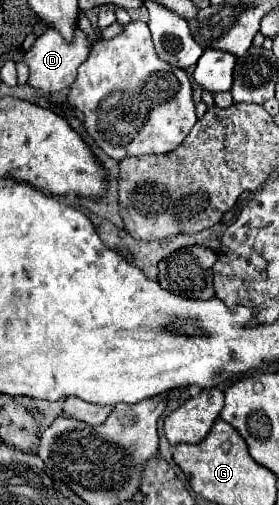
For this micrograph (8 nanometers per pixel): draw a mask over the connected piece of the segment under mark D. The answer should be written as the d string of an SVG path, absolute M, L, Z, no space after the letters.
M47 28L37 40L35 44L23 54L23 62L27 62L29 66L29 80L27 84L35 90L41 90L45 94L51 94L51 92L59 92L59 90L65 90L69 88L73 82L75 82L75 76L77 76L77 68L85 62L87 54L89 54L89 48L91 48L91 42L87 40L85 32L77 30L75 32L75 38L73 42L65 42L63 36L53 30L53 28Z

